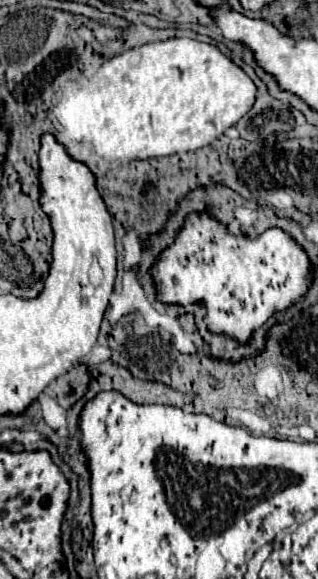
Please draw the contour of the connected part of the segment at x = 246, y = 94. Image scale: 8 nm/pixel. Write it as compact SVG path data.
M173 37L145 43L107 59L89 83L63 91L61 101L53 107L53 115L61 123L61 131L67 135L69 143L85 141L95 147L97 155L109 161L129 161L195 151L213 143L253 107L255 95L257 87L253 79L215 45Z

